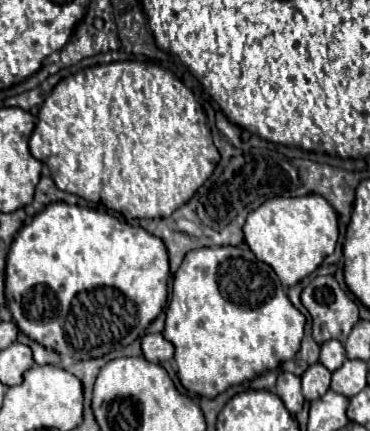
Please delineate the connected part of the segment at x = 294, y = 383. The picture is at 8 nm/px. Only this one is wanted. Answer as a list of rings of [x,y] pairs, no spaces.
[[[279,373],[277,377],[277,395],[283,399],[285,407],[291,415],[299,413],[303,407],[303,395],[301,395],[301,379],[293,373]]]

